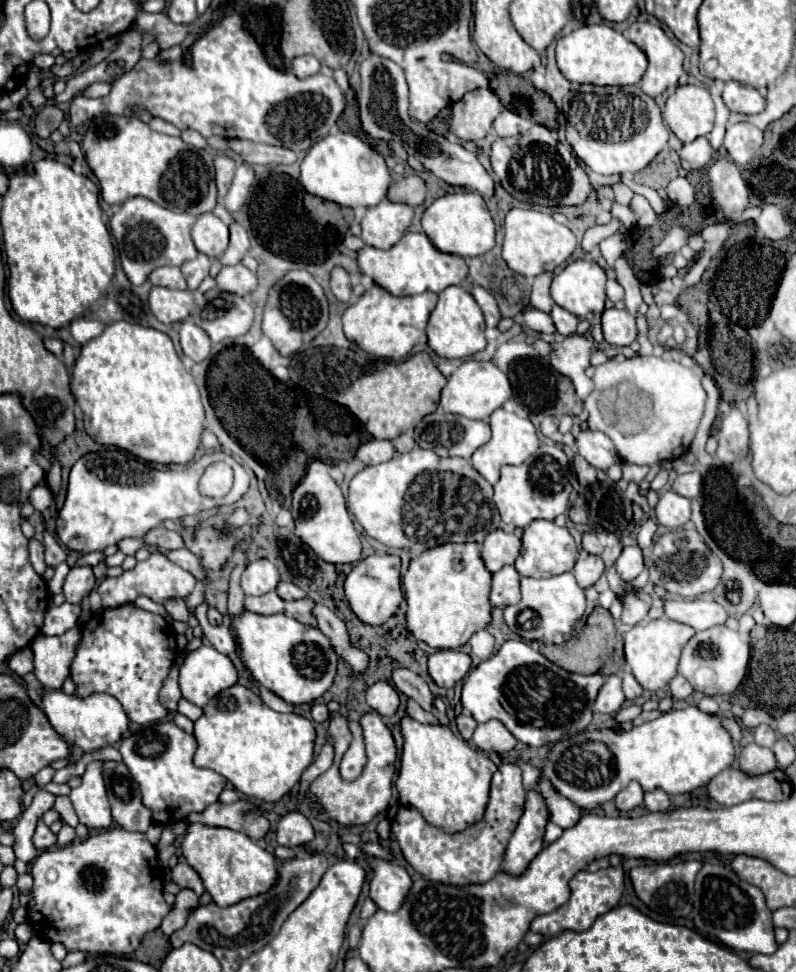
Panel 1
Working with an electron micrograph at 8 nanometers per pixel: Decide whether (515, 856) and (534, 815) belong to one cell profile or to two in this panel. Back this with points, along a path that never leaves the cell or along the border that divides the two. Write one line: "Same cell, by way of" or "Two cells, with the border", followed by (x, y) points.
Same cell, by way of (521, 836)

